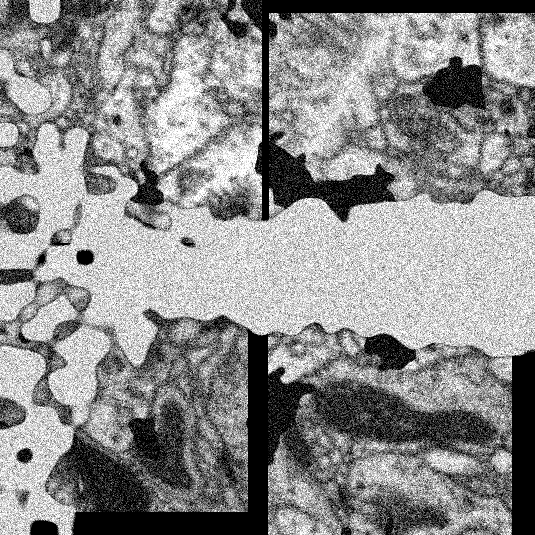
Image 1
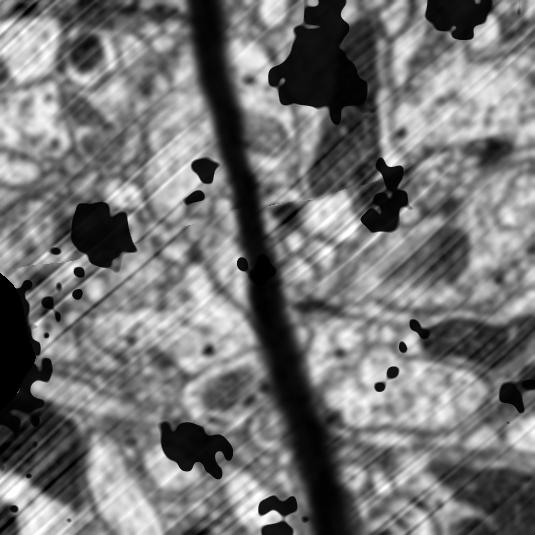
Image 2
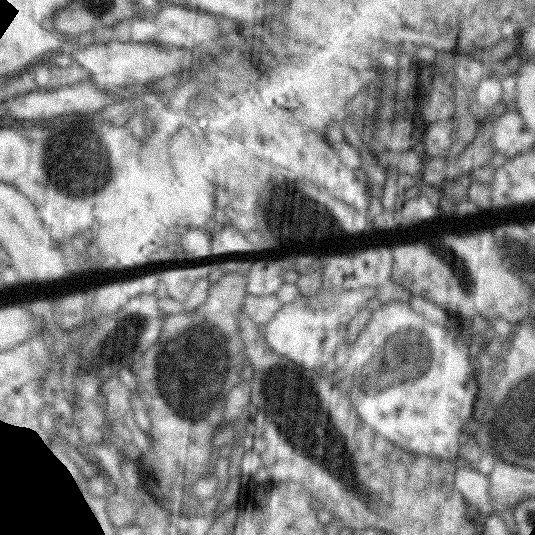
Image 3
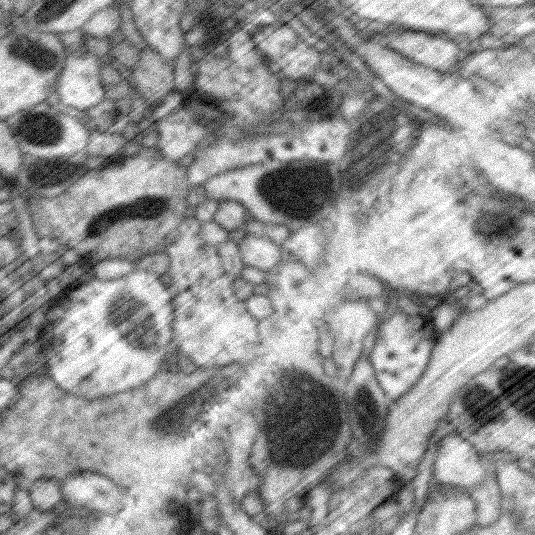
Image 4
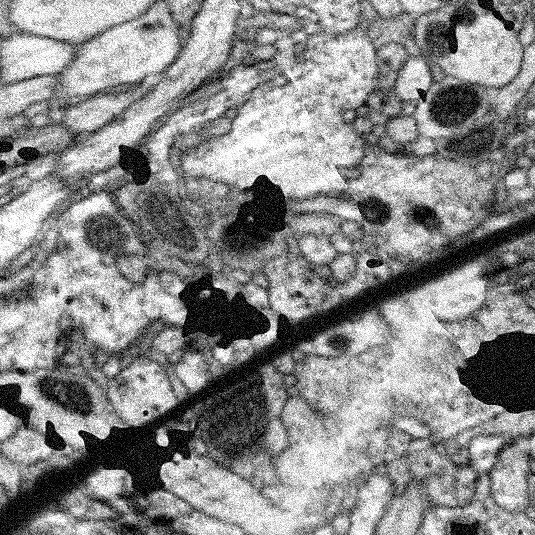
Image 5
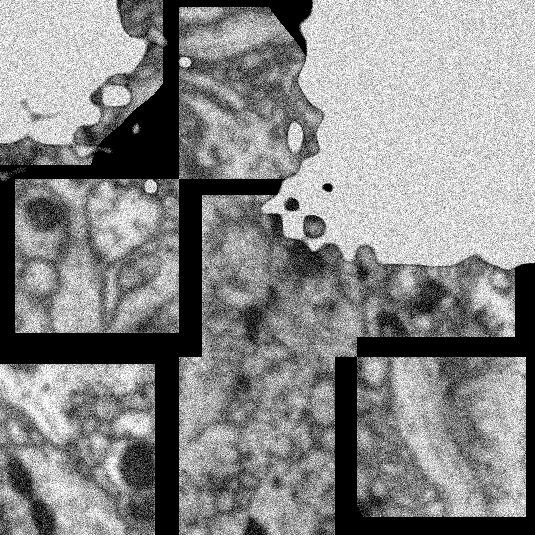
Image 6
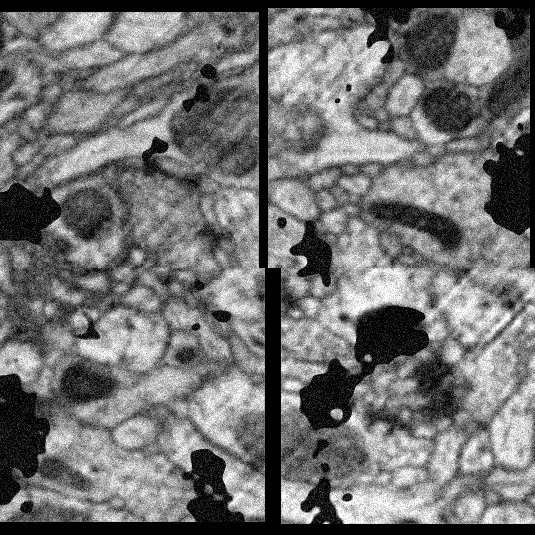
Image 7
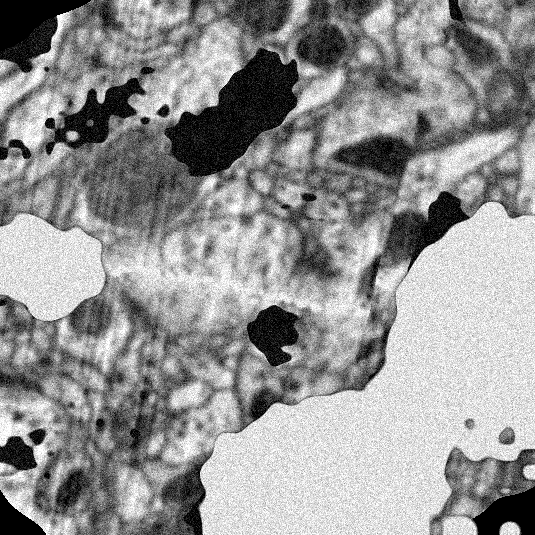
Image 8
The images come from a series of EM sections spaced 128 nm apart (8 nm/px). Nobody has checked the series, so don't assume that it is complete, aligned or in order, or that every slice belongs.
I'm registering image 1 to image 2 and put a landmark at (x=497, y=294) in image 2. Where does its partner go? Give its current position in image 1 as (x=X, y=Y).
(x=213, y=462)

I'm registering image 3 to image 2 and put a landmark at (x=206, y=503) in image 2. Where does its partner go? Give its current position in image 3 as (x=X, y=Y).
(x=125, y=35)

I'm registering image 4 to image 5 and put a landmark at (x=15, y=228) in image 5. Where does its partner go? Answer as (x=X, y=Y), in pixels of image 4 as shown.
(x=495, y=162)

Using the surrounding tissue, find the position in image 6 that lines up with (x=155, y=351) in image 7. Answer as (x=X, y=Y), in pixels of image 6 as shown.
(x=133, y=245)

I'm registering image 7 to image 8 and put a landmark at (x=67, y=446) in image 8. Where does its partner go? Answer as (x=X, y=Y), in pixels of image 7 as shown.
(x=4, y=275)

